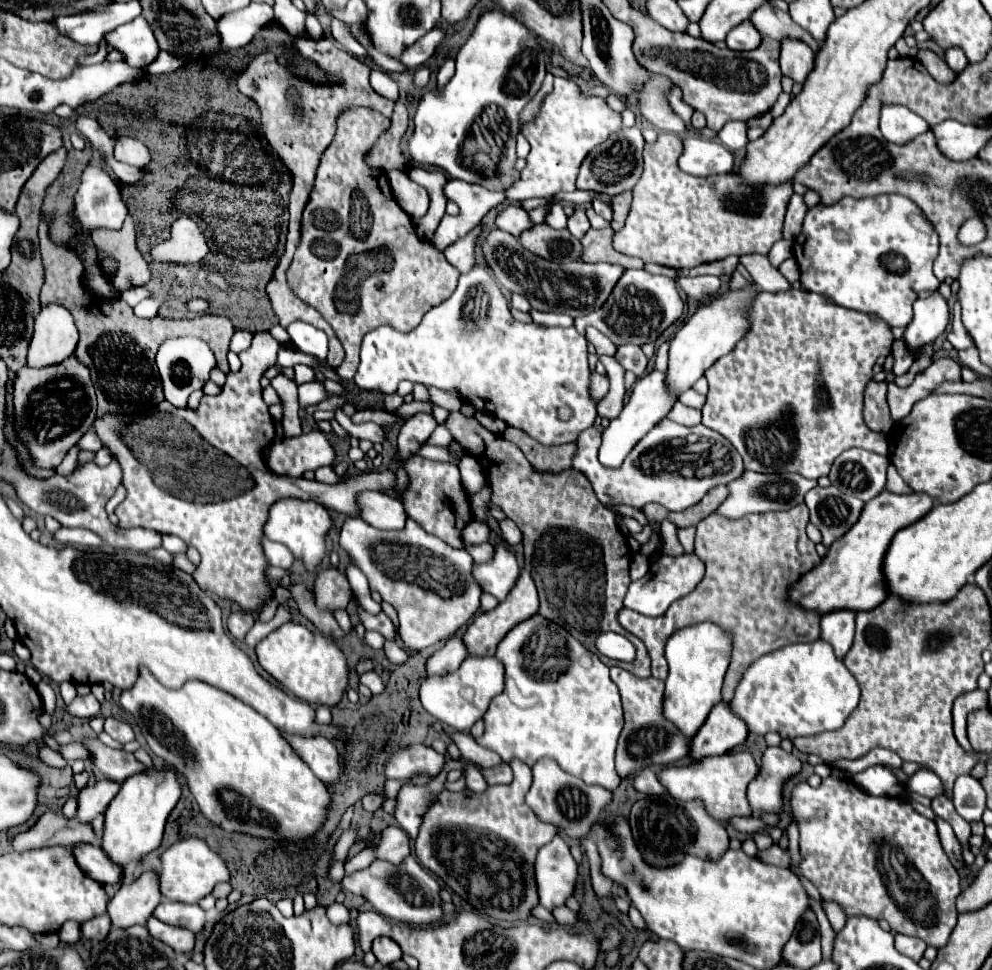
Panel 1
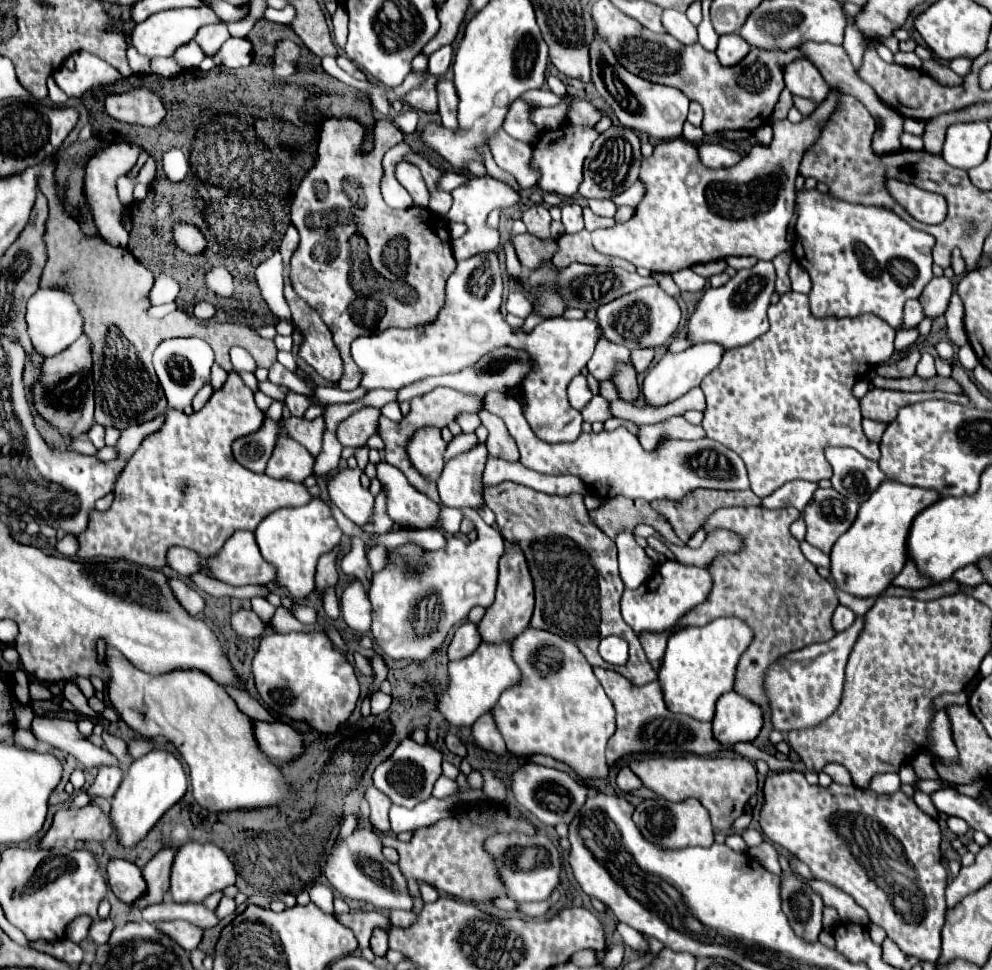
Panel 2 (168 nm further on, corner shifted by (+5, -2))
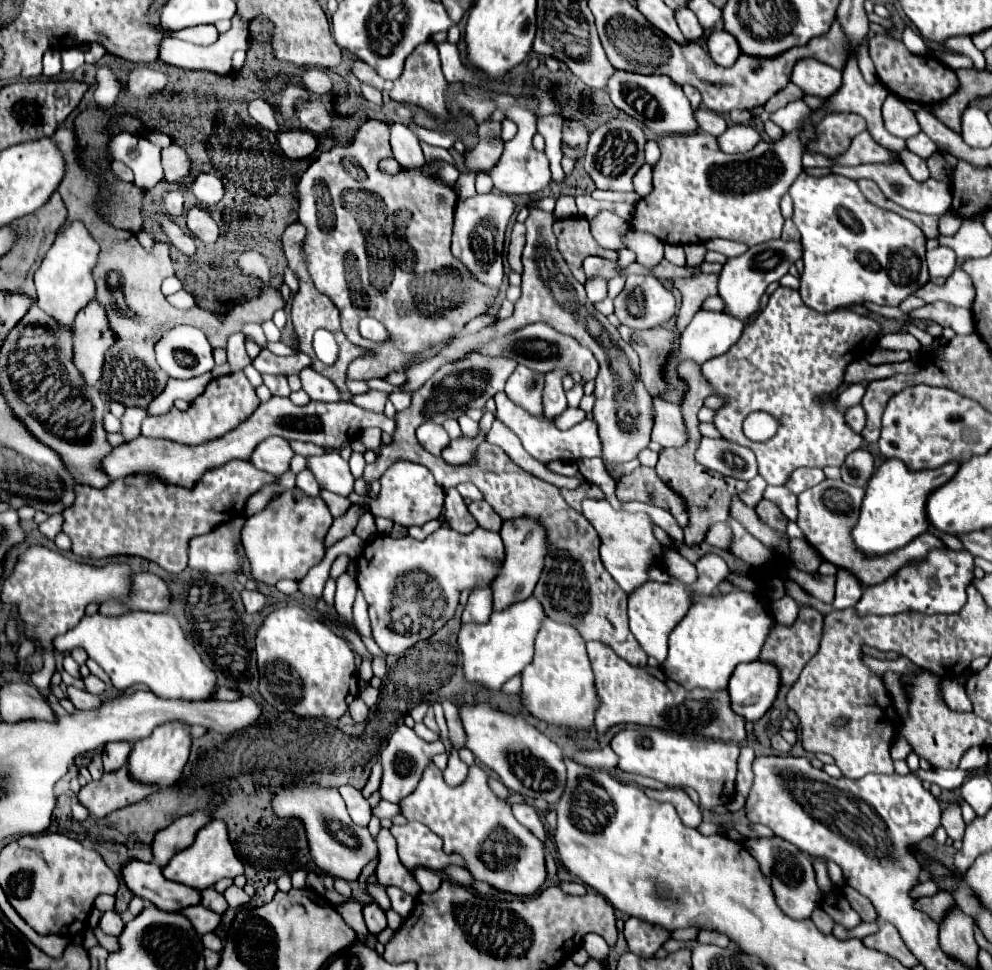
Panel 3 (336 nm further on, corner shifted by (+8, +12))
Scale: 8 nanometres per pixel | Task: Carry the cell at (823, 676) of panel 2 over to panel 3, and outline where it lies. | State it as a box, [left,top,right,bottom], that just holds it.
[856,549,974,615]

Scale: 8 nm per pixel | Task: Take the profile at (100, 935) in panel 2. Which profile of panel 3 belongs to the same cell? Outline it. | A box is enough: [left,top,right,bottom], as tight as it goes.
[100,911,124,935]

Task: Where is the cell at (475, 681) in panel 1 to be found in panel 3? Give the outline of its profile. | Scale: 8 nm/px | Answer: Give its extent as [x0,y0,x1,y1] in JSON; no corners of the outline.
[458,597,546,689]

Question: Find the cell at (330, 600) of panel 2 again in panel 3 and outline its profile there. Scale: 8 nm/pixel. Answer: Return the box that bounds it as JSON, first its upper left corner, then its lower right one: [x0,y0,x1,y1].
[242,487,332,585]

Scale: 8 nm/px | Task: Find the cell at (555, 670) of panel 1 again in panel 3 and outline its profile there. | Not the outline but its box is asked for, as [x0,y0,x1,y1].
[522,619,598,733]

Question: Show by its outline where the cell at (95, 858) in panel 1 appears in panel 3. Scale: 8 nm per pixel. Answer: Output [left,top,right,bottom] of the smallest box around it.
[122,859,202,911]

